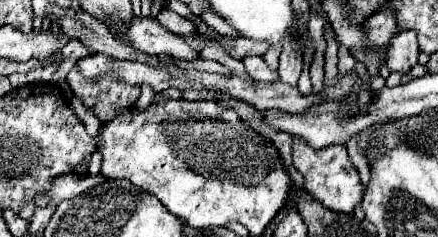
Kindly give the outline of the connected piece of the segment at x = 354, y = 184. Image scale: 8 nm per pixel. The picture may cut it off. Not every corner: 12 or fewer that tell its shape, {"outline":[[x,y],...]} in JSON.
{"outline":[[293,138],[303,188],[351,214],[363,186],[343,144],[321,150]]}

